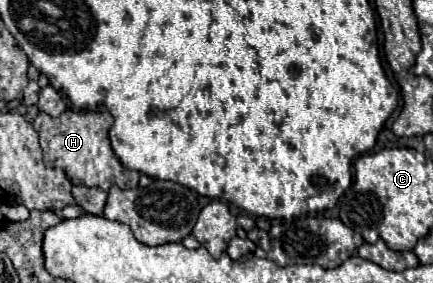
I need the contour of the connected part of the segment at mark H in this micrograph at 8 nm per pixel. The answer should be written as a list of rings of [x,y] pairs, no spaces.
[[[98,105],[98,109],[94,111],[66,109],[60,117],[38,113],[32,125],[40,135],[44,165],[62,167],[74,185],[100,187],[104,191],[108,191],[110,185],[120,185],[122,189],[128,185],[130,187],[138,185],[138,173],[136,171],[128,173],[128,169],[122,165],[122,161],[114,155],[110,147],[108,129],[112,127],[112,115],[104,109],[104,105]]]

